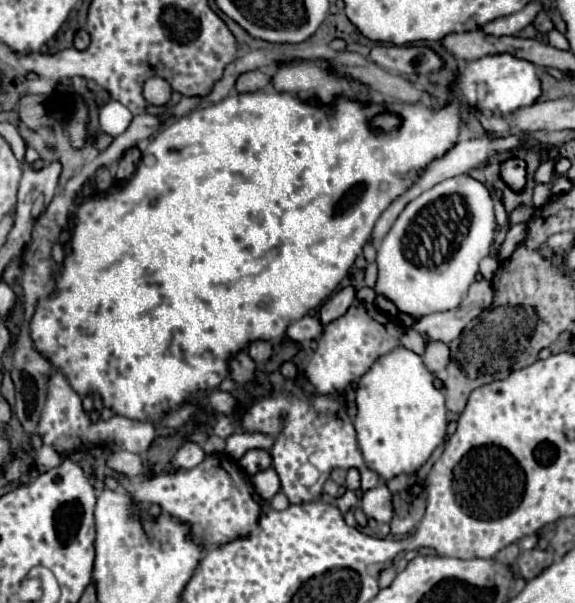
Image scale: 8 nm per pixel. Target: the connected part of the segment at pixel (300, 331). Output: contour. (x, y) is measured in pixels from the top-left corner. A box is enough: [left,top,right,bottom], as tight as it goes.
[287,316,321,342]

